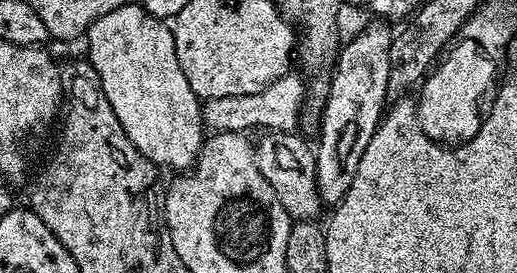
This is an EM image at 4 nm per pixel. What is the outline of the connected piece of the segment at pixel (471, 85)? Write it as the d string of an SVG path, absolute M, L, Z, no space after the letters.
M465 39L455 42L421 84L422 91L417 98L417 115L423 132L436 142L467 141L476 136L496 101L498 78L496 79L495 70L497 71L495 63L483 54L476 42Z

